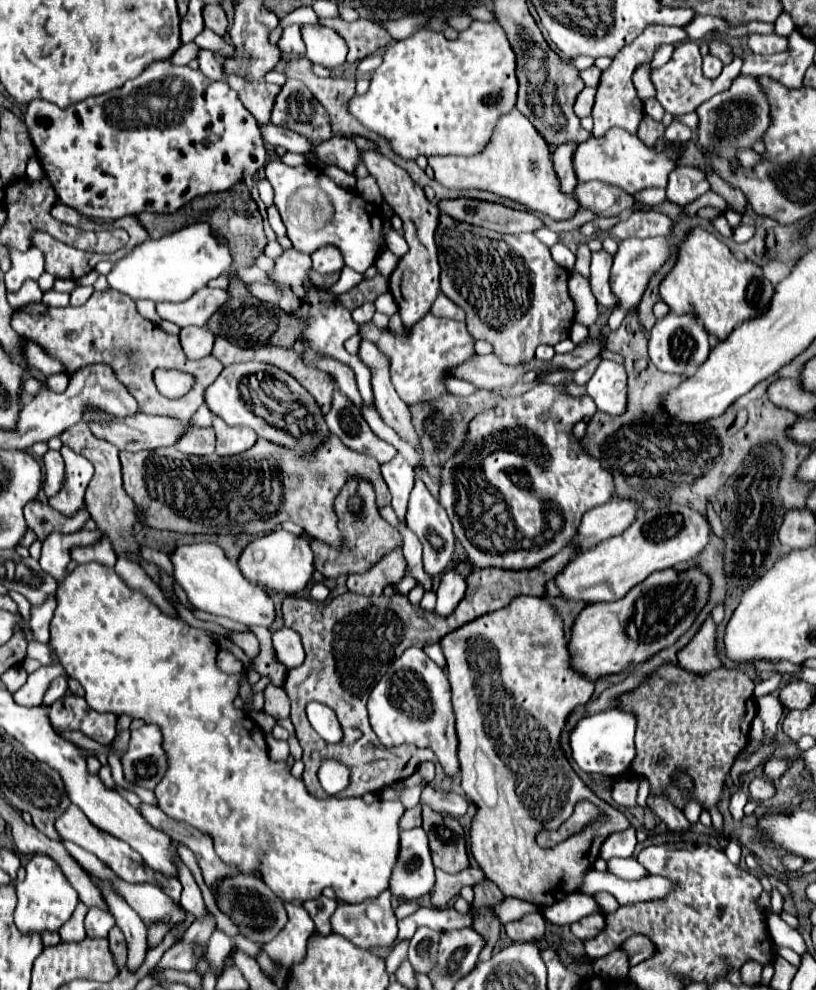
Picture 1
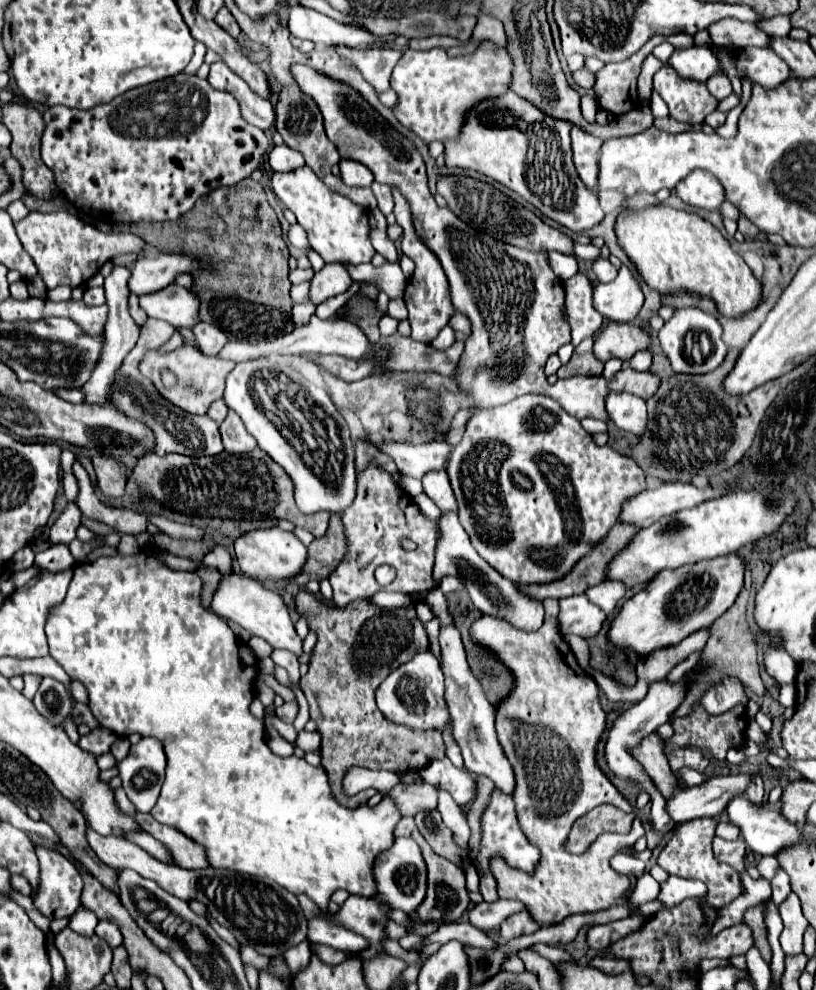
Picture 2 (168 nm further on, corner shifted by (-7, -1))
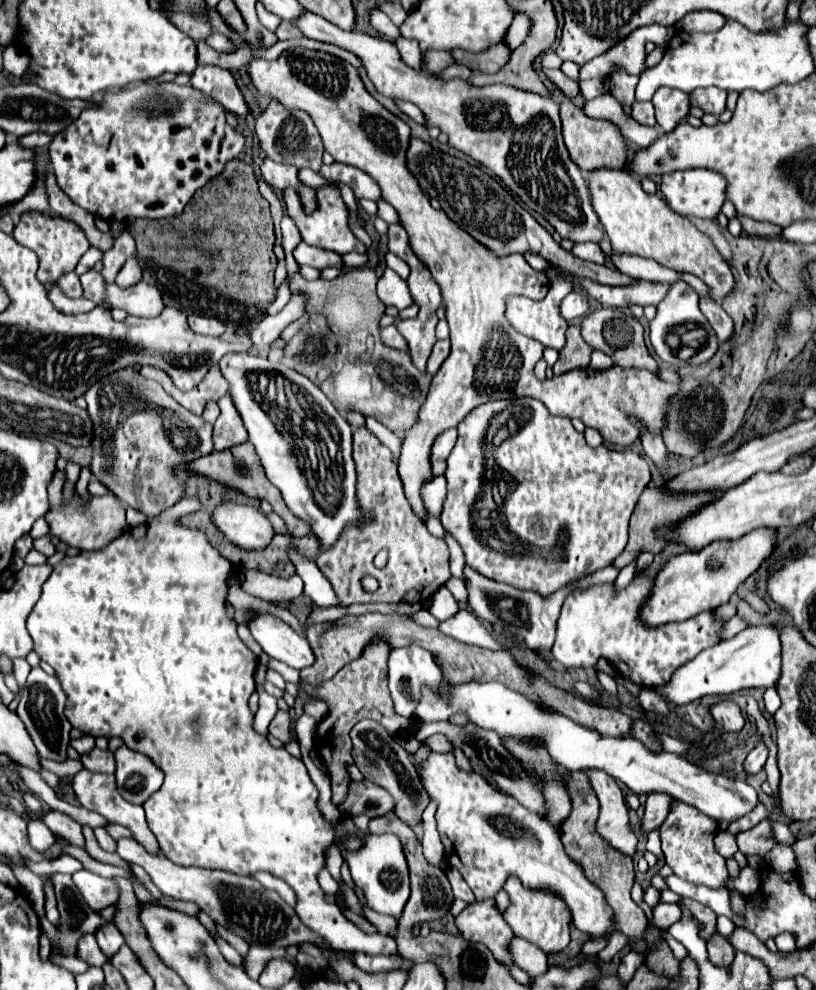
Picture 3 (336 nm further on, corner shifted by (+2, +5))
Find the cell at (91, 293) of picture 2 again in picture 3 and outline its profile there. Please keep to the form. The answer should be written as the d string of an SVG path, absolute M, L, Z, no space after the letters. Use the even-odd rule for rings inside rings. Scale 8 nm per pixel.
M67 272L65 276L61 276L57 280L57 286L65 292L65 296L69 298L81 298L81 282L79 282L79 276L75 272Z

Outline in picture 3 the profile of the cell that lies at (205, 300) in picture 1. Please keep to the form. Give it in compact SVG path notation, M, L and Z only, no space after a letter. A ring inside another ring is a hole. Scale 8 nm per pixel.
M89 270L79 276L83 286L83 298L91 300L99 308L121 308L131 316L157 316L161 312L163 300L161 292L151 284L137 282L131 288L119 288L117 284L107 284L103 276L95 270Z

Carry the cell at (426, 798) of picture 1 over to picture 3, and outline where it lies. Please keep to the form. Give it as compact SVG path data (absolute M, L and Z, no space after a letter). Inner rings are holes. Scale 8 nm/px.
M371 780L351 782L347 798L339 806L339 810L343 812L343 816L365 814L369 818L385 816L393 808L395 808L395 802L393 802L391 794L385 788L373 784Z

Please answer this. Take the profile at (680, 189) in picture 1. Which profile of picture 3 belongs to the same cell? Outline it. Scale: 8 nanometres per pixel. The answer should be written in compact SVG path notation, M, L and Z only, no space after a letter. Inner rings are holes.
M677 170L669 172L661 178L661 194L671 206L681 216L695 216L703 220L715 220L717 214L721 212L721 206L725 202L725 188L727 180L719 172L713 170Z

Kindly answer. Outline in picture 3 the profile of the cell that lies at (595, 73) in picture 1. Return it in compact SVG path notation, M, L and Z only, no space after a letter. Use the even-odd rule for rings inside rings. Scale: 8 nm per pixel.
M545 70L545 76L567 96L567 98L575 98L579 94L579 84L569 80L561 70Z

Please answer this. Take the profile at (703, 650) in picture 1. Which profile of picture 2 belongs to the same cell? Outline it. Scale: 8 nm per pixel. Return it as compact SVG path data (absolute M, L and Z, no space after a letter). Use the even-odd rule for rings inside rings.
M734 676L722 678L702 694L702 706L710 714L722 714L742 702L748 702L748 696L744 694L744 686L740 684L740 680Z

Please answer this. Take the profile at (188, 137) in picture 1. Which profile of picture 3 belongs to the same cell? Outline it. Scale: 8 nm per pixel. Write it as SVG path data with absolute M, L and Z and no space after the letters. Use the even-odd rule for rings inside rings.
M137 82L117 92L105 92L97 108L83 110L83 114L71 122L65 132L59 132L49 146L51 166L59 188L77 206L111 222L127 216L177 216L195 190L205 186L213 176L221 174L221 168L243 150L245 138L225 122L225 108L203 92L175 82Z

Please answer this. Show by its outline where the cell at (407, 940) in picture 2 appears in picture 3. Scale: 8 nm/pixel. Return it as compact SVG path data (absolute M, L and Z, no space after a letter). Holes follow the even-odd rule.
M363 906L363 916L365 916L365 920L369 920L369 922L371 922L379 932L383 932L383 934L391 932L391 930L397 926L397 920L395 920L395 918L379 916L377 912L373 912L373 910L367 906Z

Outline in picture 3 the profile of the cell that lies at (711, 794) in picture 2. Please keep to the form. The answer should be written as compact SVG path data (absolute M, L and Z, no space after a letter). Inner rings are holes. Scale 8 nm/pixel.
M649 794L645 802L645 814L641 818L641 830L647 834L651 830L657 830L663 820L667 818L667 812L671 808L671 796L665 794Z

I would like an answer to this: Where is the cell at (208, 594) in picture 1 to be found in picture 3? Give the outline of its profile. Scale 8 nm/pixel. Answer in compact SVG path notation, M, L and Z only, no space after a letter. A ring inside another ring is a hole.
M253 616L247 628L271 658L285 662L295 670L303 670L313 664L315 656L309 642L279 618Z

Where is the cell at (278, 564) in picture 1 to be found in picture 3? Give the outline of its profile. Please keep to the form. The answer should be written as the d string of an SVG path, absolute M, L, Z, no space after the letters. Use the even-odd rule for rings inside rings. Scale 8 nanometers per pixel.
M221 502L213 510L213 522L225 538L245 550L265 548L275 534L273 526L261 512L239 502Z

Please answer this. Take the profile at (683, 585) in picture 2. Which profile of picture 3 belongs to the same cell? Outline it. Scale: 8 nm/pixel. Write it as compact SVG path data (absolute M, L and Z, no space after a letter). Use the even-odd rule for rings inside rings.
M757 528L739 540L719 540L701 548L701 552L685 552L671 558L657 574L653 596L647 600L641 618L649 626L659 626L689 618L677 614L697 616L703 610L719 608L721 604L729 602L737 586L743 584L753 572L757 572L757 568L773 554L775 540L775 528Z

